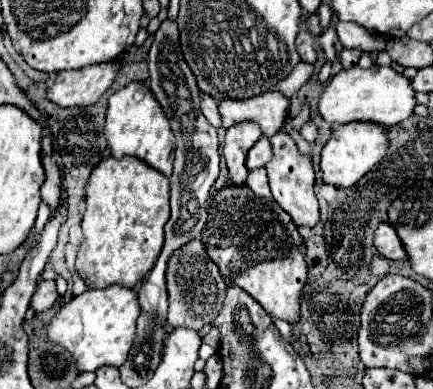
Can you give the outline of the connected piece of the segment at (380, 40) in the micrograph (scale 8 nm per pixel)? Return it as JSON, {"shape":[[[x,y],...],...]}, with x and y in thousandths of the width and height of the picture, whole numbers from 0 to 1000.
{"shape":[[[783,57],[778,62],[778,87],[792,113],[792,123],[829,123],[838,134],[880,134],[894,123],[894,98],[875,87],[848,82],[838,67],[824,67],[815,57]]]}

